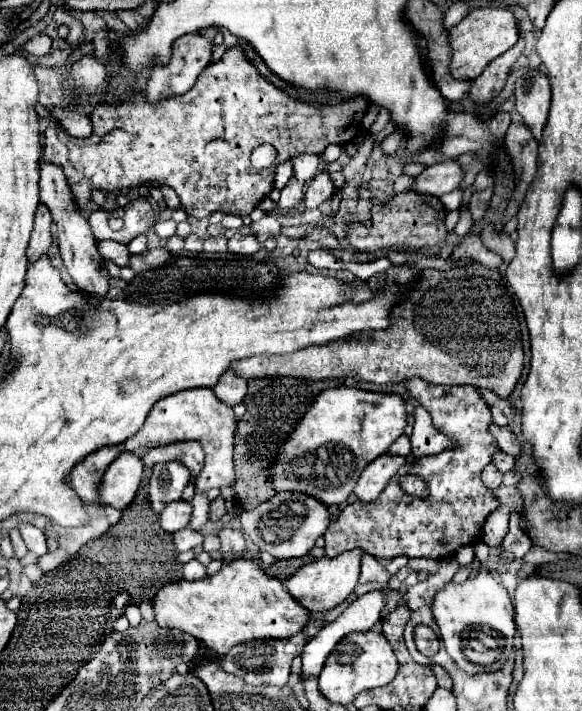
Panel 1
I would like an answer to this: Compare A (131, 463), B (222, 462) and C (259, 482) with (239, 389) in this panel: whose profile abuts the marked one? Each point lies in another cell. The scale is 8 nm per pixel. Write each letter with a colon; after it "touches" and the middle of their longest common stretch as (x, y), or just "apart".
A: apart
B: touches (220, 399)
C: touches (246, 391)

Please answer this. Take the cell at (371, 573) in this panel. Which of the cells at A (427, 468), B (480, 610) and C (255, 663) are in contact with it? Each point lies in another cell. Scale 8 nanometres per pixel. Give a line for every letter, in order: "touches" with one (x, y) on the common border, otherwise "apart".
A: touches (372, 555)
B: apart
C: apart

